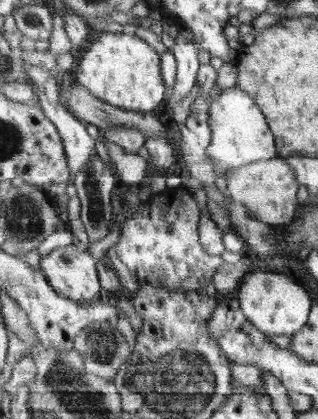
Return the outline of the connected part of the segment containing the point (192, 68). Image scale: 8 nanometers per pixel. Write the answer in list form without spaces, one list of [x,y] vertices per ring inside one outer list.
[[[188,27],[183,30],[179,28],[179,34],[171,48],[178,62],[177,85],[173,89],[175,93],[168,97],[168,104],[179,105],[197,84],[197,71],[201,65],[199,49],[194,33]]]

